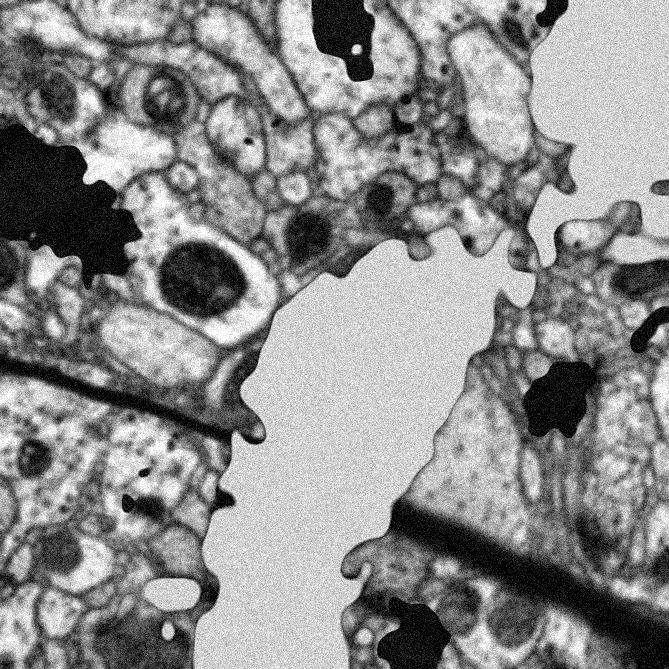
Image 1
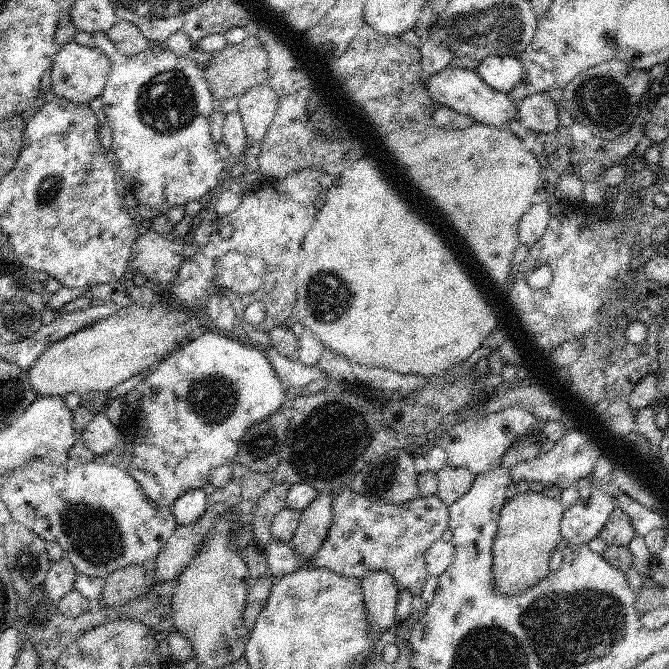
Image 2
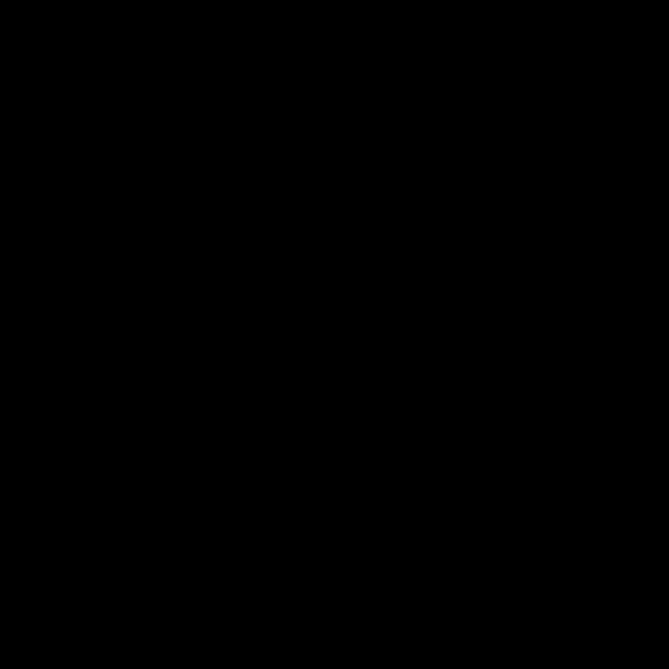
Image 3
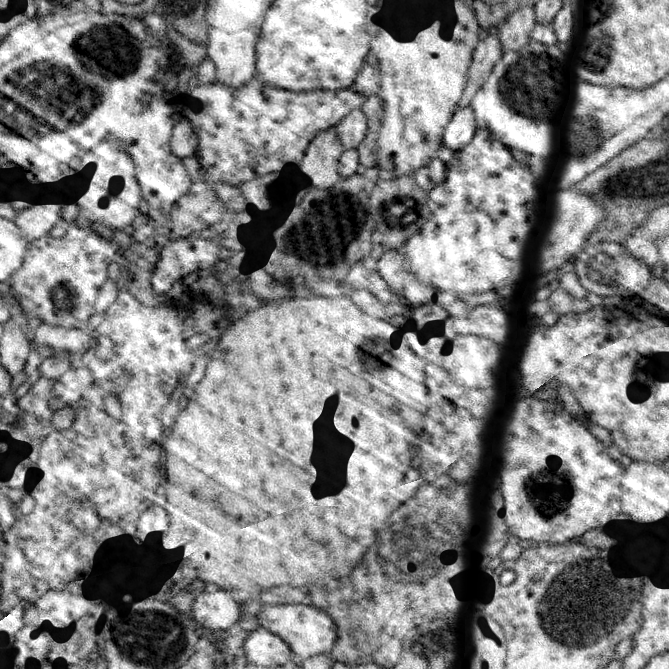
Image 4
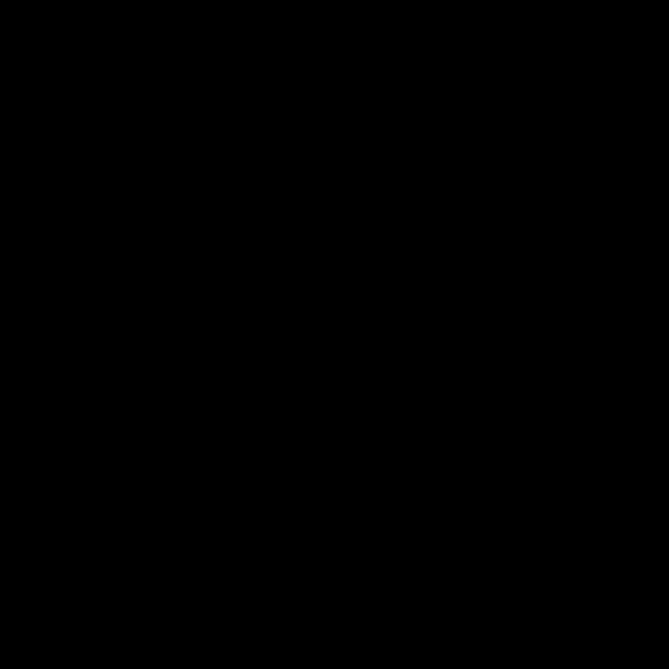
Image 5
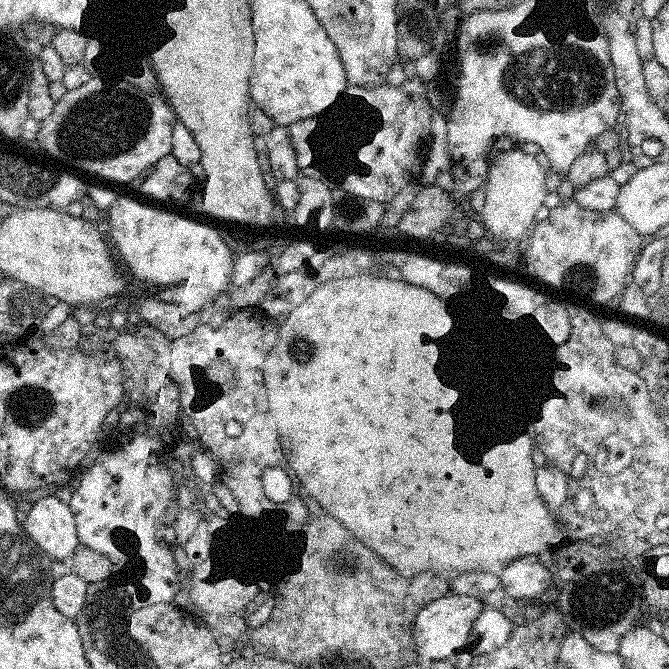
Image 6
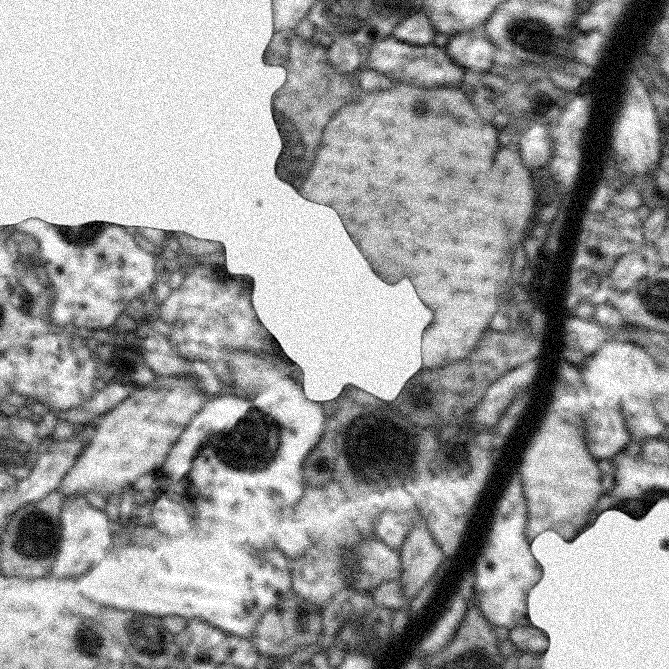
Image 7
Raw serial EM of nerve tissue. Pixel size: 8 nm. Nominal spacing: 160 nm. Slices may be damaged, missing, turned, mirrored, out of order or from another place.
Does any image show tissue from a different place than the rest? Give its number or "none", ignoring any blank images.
none

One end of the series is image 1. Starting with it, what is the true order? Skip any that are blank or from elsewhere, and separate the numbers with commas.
1, 7, 2, 4, 6

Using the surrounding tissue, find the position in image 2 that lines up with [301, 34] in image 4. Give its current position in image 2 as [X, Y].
[310, 636]

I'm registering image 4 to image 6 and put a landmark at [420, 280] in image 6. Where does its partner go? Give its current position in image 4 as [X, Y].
[249, 313]

